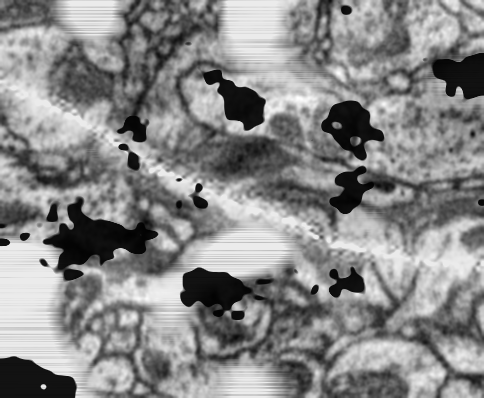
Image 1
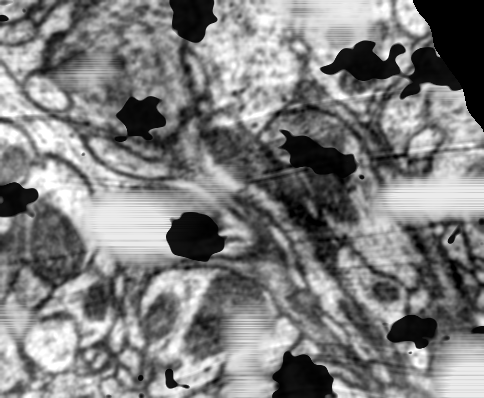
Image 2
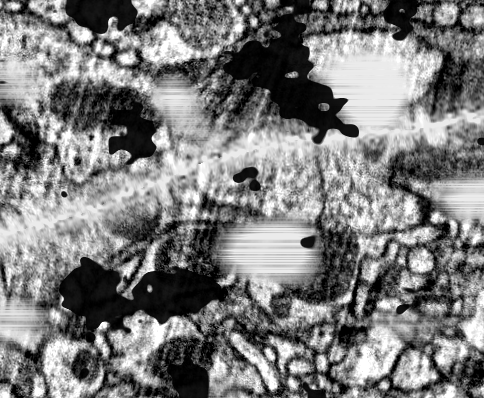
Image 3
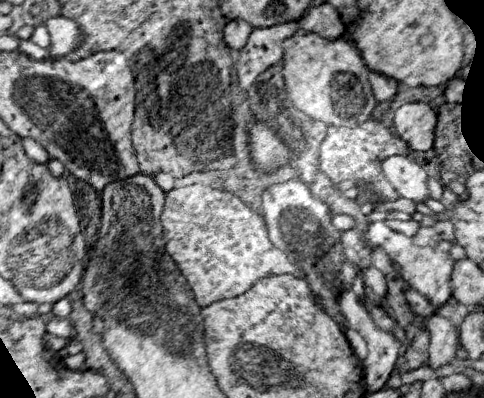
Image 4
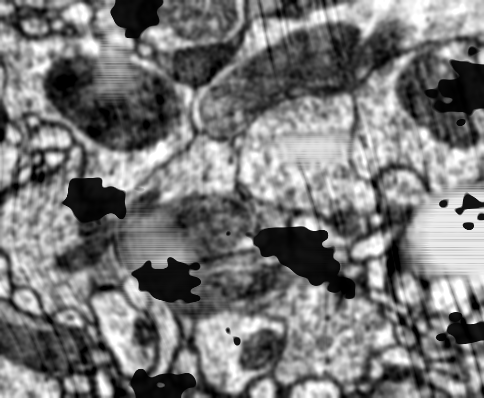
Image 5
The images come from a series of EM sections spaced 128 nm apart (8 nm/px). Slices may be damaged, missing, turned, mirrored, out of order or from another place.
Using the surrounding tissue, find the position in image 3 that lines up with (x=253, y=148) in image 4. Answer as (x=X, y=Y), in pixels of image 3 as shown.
(x=183, y=261)

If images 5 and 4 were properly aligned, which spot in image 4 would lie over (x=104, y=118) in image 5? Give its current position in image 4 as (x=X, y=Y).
(x=63, y=98)

